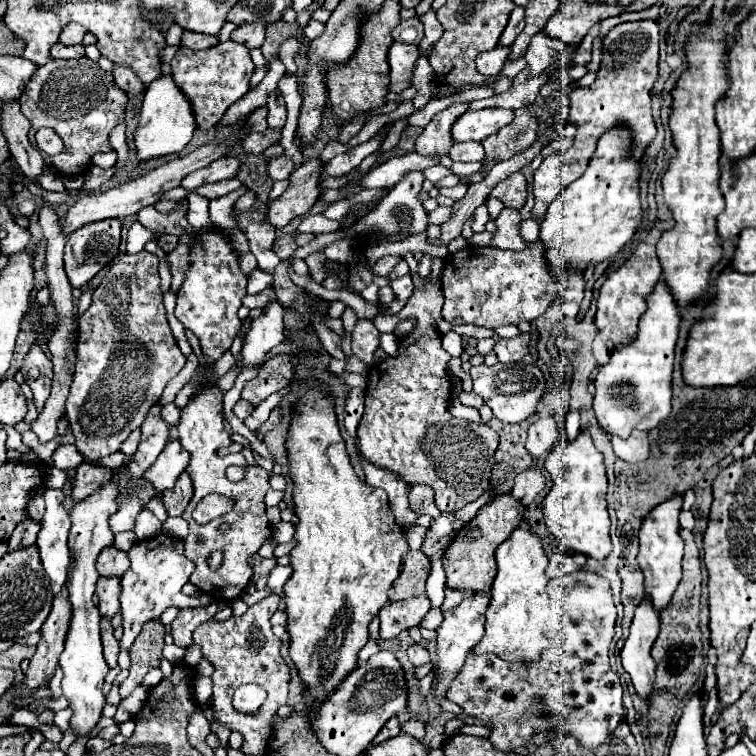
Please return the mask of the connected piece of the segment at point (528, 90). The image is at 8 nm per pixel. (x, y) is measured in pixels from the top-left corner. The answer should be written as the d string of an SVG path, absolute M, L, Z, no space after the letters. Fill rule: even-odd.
M522 70L514 80L512 80L512 86L510 90L502 92L502 94L496 94L488 100L474 100L470 102L470 108L472 110L480 110L480 108L510 108L510 110L518 110L518 108L524 108L526 104L534 102L536 96L538 96L538 90L540 86L546 82L546 74L542 76L536 76L536 78L528 78L526 74L528 70Z

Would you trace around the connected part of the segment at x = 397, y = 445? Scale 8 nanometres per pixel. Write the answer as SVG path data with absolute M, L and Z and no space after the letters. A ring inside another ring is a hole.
M426 278L424 282L426 282L426 284L424 284L424 290L414 290L412 298L408 300L408 304L406 304L398 314L378 314L378 316L374 318L376 328L382 330L382 332L392 332L404 318L416 318L418 324L416 324L416 328L414 328L408 336L402 336L402 338L398 340L398 356L380 362L380 364L374 368L374 372L368 374L366 408L364 408L364 416L362 416L362 420L360 420L360 426L358 426L358 450L360 450L360 454L362 454L370 464L374 464L376 468L382 468L382 470L388 470L388 472L398 474L398 478L406 480L406 484L426 484L426 486L430 486L430 488L434 490L434 502L436 502L436 506L438 506L440 512L456 512L456 510L460 510L462 506L466 506L468 502L474 502L478 496L482 496L482 494L490 488L490 476L492 476L492 468L494 468L494 464L496 464L496 462L494 462L494 454L496 454L496 448L498 448L498 434L496 434L488 424L484 424L484 422L478 424L478 422L470 422L470 420L460 420L460 418L454 418L454 416L448 412L448 402L450 402L450 376L448 376L446 366L448 366L448 362L450 362L450 354L442 348L442 344L440 344L440 342L442 342L442 336L440 336L440 332L438 332L438 320L442 320L440 310L442 310L442 304L444 304L444 296L442 296L440 286L432 284L430 278Z

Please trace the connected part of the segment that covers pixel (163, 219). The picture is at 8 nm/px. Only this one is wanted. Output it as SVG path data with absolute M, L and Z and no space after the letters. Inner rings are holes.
M184 198L168 214L160 214L158 210L154 210L154 206L146 206L146 208L142 208L138 212L138 220L154 236L158 236L158 234L184 236L184 234L190 234L192 232L192 226L190 226L186 214L188 214L188 200Z

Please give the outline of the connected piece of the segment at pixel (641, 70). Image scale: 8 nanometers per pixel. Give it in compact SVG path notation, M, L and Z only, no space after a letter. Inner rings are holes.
M638 20L638 22L624 22L618 24L608 32L604 38L604 60L598 70L598 76L592 86L588 88L576 88L572 92L572 108L570 108L570 122L576 124L578 132L574 138L572 148L568 150L568 160L542 160L540 168L534 172L534 218L540 222L550 202L566 188L570 182L580 178L588 166L590 156L596 150L598 138L614 128L620 122L626 122L634 130L634 150L638 154L644 152L644 148L652 142L656 136L656 124L652 118L652 104L650 104L650 92L654 88L654 82L658 78L658 52L660 52L660 30L654 20Z

